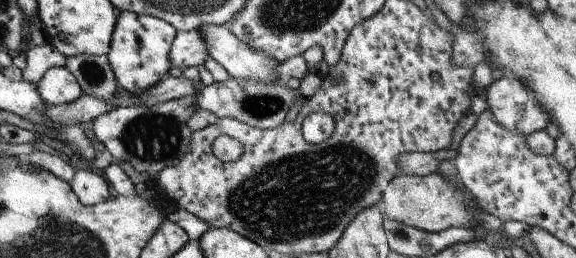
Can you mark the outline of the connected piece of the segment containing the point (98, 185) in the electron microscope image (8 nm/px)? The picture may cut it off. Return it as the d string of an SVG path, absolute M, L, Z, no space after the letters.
M93 168L91 171L89 169L79 169L75 170L74 176L69 183L70 188L73 193L77 196L77 199L86 206L92 206L93 204L101 203L110 197L108 183L104 176Z

